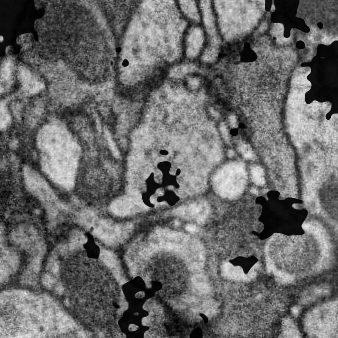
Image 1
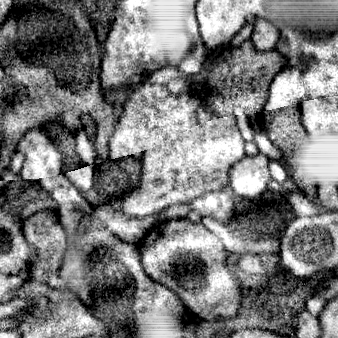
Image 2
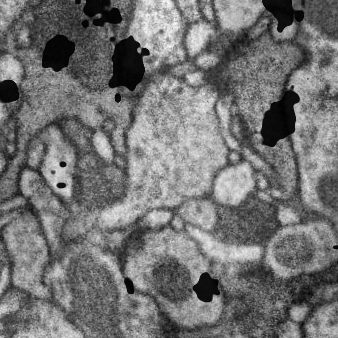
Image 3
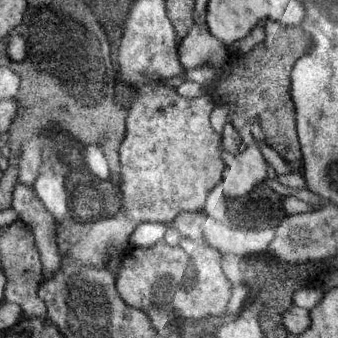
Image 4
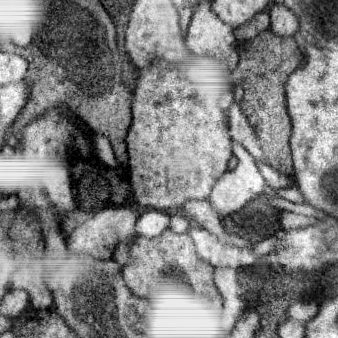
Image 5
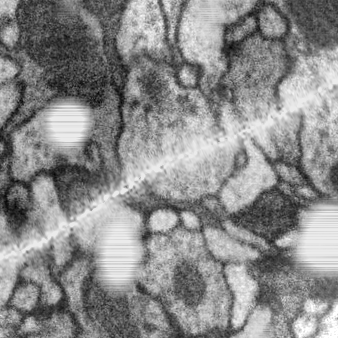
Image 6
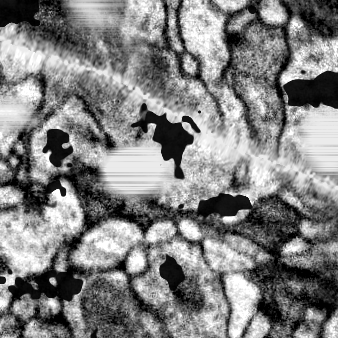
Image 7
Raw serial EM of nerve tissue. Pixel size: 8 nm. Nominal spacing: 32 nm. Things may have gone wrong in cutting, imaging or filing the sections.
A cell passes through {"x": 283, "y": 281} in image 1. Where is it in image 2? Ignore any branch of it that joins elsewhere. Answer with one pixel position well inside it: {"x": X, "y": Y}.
{"x": 320, "y": 244}

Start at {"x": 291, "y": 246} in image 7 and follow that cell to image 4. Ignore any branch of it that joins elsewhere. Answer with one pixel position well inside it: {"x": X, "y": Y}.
{"x": 216, "y": 234}

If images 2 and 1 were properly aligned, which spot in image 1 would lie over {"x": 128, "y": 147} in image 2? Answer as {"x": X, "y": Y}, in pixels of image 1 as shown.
{"x": 146, "y": 141}

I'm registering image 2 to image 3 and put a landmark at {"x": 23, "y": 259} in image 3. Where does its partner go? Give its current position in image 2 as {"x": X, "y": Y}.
{"x": 41, "y": 253}

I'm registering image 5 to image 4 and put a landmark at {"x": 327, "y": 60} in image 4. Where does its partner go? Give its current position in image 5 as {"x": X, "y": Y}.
{"x": 321, "y": 73}

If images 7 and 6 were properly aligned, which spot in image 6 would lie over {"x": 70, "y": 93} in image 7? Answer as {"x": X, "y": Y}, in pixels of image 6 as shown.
{"x": 50, "y": 95}

